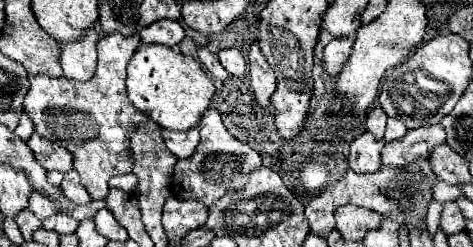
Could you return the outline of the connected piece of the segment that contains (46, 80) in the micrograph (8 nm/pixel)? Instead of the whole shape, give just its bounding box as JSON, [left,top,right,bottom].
[23,33,147,199]

